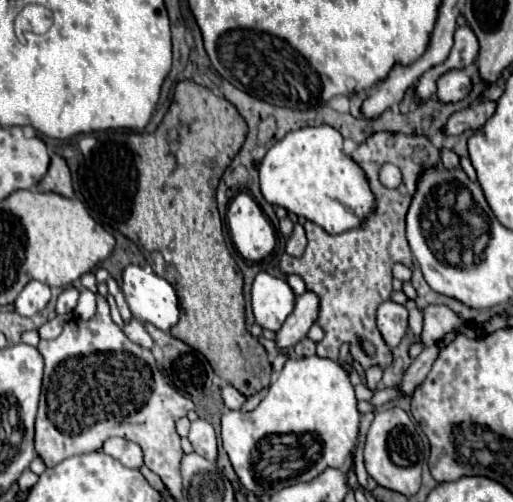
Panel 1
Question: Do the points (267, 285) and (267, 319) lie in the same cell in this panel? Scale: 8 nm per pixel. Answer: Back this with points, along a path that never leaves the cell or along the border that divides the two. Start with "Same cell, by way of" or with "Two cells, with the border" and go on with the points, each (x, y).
Same cell, by way of (270, 304)

